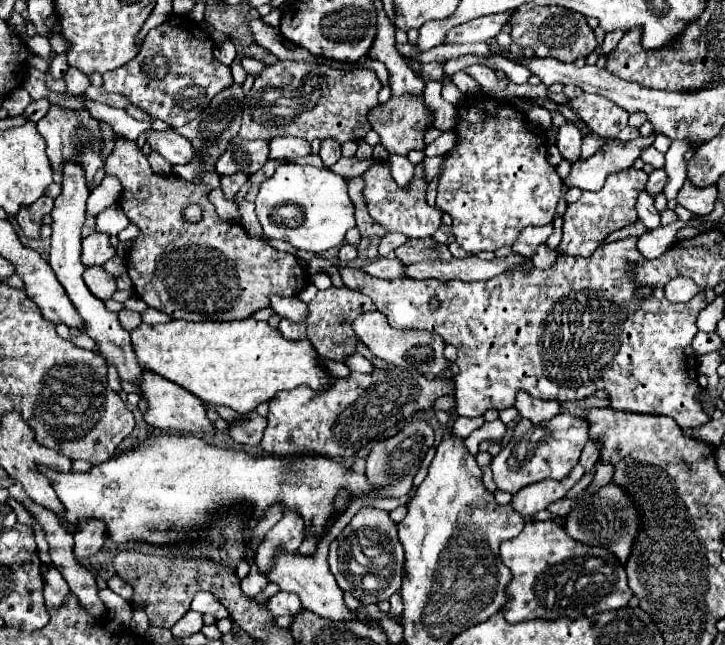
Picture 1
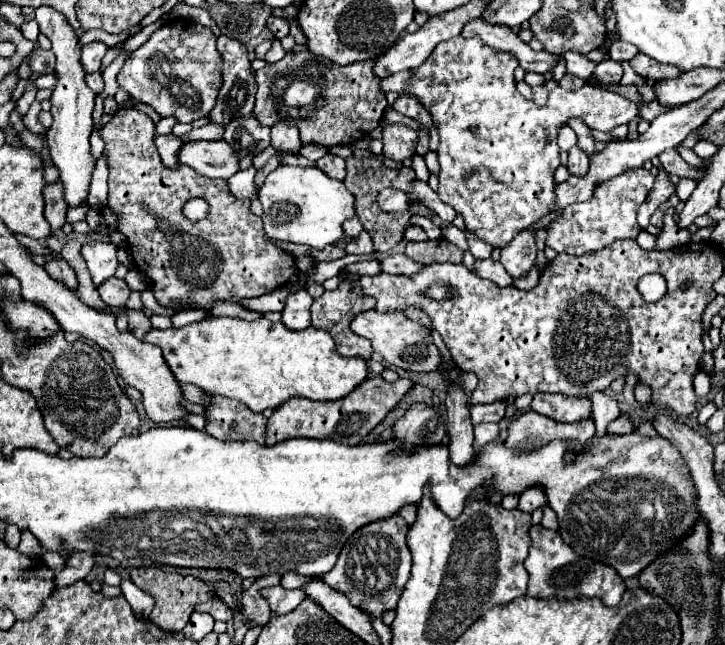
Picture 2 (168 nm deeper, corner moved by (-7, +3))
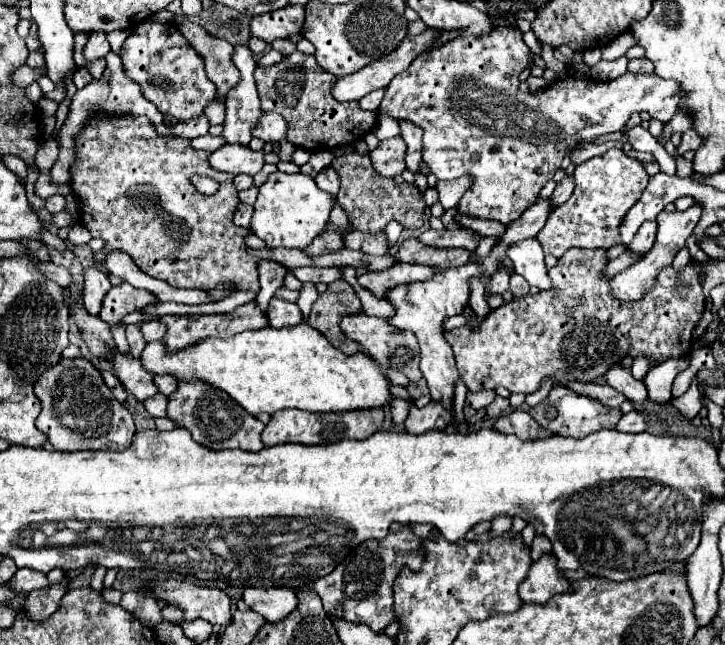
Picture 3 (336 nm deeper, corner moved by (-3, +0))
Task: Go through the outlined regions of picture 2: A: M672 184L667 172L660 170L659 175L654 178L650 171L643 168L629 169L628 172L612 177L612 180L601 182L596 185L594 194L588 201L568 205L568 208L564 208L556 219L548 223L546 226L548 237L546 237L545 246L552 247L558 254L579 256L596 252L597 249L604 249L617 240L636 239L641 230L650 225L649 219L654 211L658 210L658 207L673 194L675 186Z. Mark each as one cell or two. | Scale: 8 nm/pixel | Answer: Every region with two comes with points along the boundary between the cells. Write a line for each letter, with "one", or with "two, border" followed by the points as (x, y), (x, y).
A: two, border (655, 178), (650, 192), (637, 210), (636, 221), (641, 229)

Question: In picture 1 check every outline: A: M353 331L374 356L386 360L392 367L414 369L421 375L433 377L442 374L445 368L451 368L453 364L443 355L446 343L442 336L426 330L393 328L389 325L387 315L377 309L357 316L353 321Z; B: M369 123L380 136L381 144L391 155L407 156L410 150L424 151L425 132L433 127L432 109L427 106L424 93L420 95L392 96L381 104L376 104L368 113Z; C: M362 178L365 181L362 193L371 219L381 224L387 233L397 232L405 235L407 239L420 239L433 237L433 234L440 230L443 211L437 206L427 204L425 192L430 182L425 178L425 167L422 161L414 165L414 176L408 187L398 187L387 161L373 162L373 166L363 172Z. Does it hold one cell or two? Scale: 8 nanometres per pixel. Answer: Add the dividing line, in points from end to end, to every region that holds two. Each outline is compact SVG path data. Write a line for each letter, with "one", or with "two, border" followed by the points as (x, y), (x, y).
A: one
B: one
C: one

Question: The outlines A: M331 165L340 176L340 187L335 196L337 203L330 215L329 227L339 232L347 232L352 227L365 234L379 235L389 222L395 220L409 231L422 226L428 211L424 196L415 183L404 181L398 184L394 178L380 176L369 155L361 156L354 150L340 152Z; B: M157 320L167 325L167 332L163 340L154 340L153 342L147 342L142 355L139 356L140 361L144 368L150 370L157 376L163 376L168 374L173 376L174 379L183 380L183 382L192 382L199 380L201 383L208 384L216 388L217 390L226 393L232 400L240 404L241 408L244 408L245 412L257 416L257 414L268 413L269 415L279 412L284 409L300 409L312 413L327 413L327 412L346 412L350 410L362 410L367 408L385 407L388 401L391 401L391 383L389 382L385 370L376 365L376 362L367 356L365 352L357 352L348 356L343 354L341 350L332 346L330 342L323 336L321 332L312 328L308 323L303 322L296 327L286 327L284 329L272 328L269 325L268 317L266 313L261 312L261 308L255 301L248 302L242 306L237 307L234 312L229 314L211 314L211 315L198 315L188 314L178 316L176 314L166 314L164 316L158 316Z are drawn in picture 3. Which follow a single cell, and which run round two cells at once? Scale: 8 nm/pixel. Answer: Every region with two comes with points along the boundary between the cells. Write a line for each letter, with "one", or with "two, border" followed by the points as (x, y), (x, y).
A: two, border (336, 203), (343, 209), (351, 226)
B: two, border (268, 325), (246, 329), (227, 336), (210, 335), (176, 350), (169, 350), (163, 340)

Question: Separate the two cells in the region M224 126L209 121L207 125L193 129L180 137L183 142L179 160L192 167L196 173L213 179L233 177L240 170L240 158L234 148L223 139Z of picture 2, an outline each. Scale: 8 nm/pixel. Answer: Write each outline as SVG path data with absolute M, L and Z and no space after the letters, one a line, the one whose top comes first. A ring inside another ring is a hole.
M209 121L207 125L204 125L200 128L193 129L188 135L185 135L184 137L180 137L181 142L187 143L188 141L194 141L194 140L206 140L206 141L215 141L220 139L223 139L224 134L224 126L221 126L220 124L214 124Z
M224 139L184 142L178 154L180 162L204 177L228 180L240 170L239 156Z

